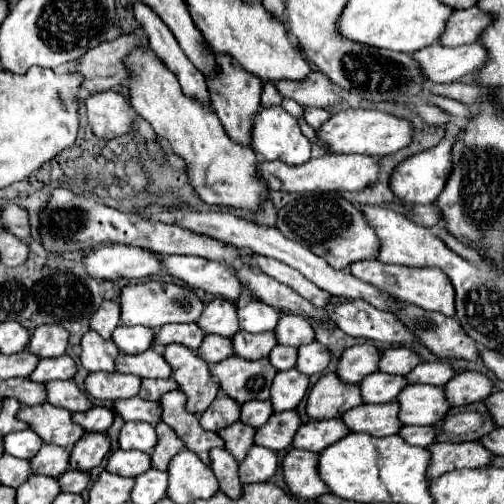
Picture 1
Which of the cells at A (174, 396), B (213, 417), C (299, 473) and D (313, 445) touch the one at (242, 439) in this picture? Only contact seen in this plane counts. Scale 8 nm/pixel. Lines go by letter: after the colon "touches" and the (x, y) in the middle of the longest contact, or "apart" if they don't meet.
A: touches (221, 438)
B: touches (228, 425)
C: apart
D: apart

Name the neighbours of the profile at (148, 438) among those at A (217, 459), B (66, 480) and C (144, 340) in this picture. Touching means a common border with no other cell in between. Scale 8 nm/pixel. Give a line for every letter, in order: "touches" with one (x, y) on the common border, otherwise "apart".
A: apart
B: apart
C: apart

